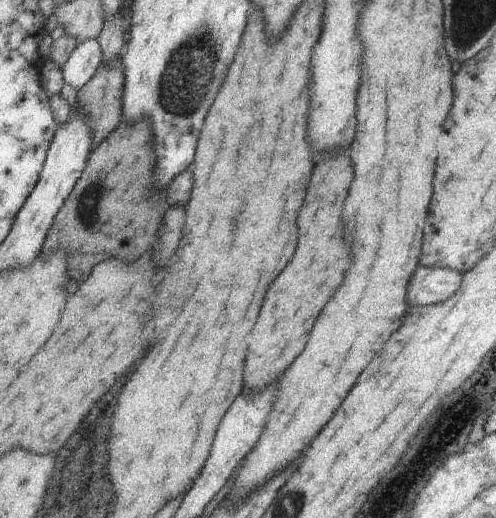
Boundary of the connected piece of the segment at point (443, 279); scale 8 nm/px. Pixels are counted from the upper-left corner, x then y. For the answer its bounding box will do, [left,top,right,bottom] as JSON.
[408,266,462,306]

